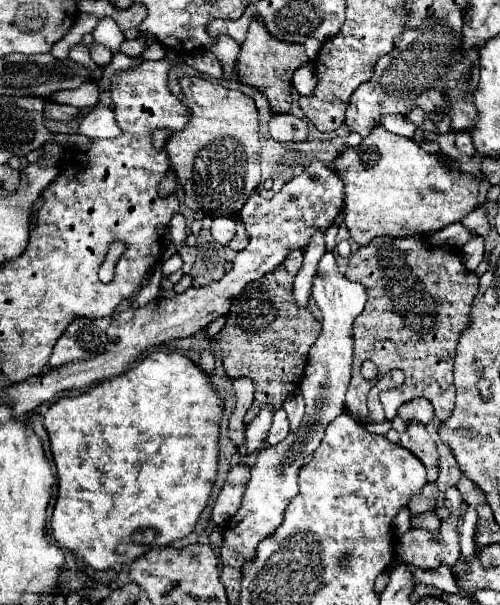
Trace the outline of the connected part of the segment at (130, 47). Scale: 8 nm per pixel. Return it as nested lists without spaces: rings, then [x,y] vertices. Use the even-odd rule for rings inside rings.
[[[137,38],[137,40],[125,40],[121,44],[121,52],[129,54],[129,56],[139,56],[143,50],[145,48],[141,48],[141,38]]]

